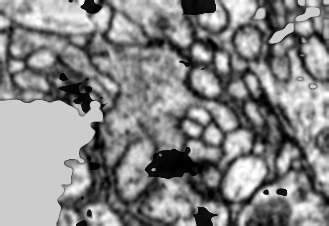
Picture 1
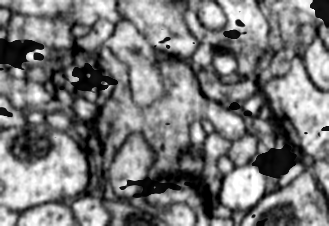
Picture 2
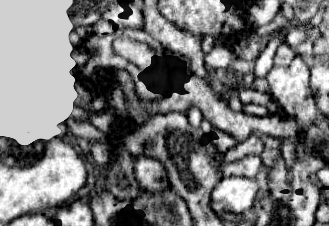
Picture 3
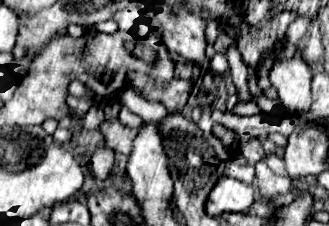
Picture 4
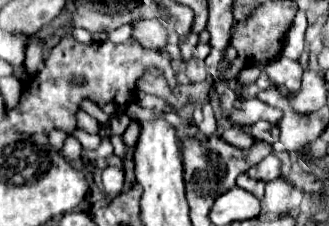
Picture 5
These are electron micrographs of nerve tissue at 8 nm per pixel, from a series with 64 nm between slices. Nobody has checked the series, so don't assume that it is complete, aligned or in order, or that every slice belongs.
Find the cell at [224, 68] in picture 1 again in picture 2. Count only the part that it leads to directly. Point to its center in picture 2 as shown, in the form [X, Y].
[224, 62]

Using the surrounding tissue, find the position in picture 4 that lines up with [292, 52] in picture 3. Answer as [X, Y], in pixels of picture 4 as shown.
[291, 48]

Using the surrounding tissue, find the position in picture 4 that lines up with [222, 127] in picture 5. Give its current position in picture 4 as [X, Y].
[215, 119]

